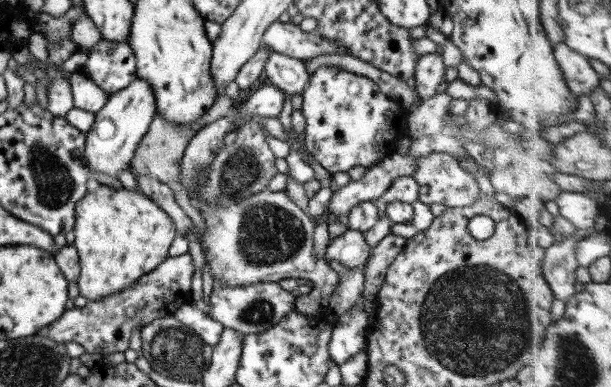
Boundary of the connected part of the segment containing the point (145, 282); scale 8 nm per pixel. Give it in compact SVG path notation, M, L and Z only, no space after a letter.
M189 252L179 257L168 257L153 271L143 275L133 286L117 295L103 297L101 301L89 301L85 307L69 308L54 323L41 328L38 335L53 339L55 343L75 342L85 347L88 353L104 356L129 349L131 330L145 327L155 319L172 317L181 305L191 303L191 279L195 265Z

